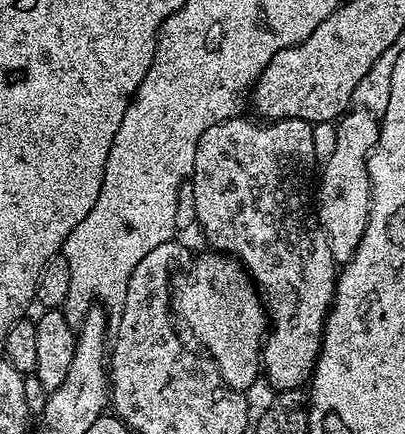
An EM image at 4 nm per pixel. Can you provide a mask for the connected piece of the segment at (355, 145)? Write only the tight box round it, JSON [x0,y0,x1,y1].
[316,109,380,265]

